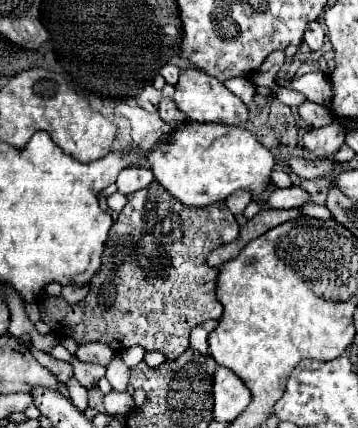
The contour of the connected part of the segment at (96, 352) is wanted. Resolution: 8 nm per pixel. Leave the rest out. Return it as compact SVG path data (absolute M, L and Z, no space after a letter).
M86 343L86 345L80 345L78 351L76 351L76 357L80 361L88 361L88 363L98 363L98 365L108 365L112 359L114 359L114 349L104 345L104 343Z

